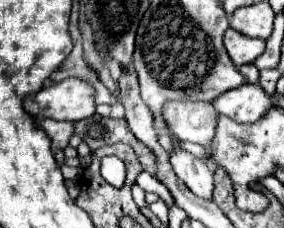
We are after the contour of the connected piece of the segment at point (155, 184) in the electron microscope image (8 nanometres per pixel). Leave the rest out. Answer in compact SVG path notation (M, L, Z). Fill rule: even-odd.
M140 172L138 178L136 178L136 184L138 184L144 192L154 192L154 194L158 194L168 208L174 206L174 200L172 200L168 188L166 188L164 184L160 184L160 182L158 182L154 176L150 176L148 172Z

